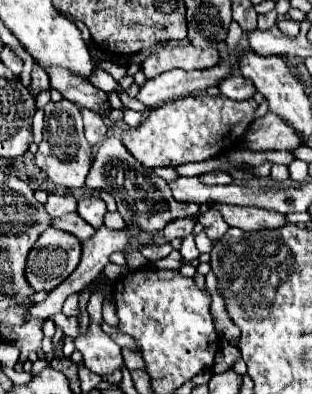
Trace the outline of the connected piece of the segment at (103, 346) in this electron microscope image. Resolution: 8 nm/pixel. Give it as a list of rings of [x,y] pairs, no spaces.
[[[102,285],[100,289],[91,294],[87,304],[87,311],[90,317],[90,326],[84,334],[80,334],[74,344],[82,354],[82,362],[88,370],[104,376],[112,374],[114,370],[124,368],[124,360],[120,354],[120,346],[102,332],[102,305],[107,293],[111,292],[112,287]]]

